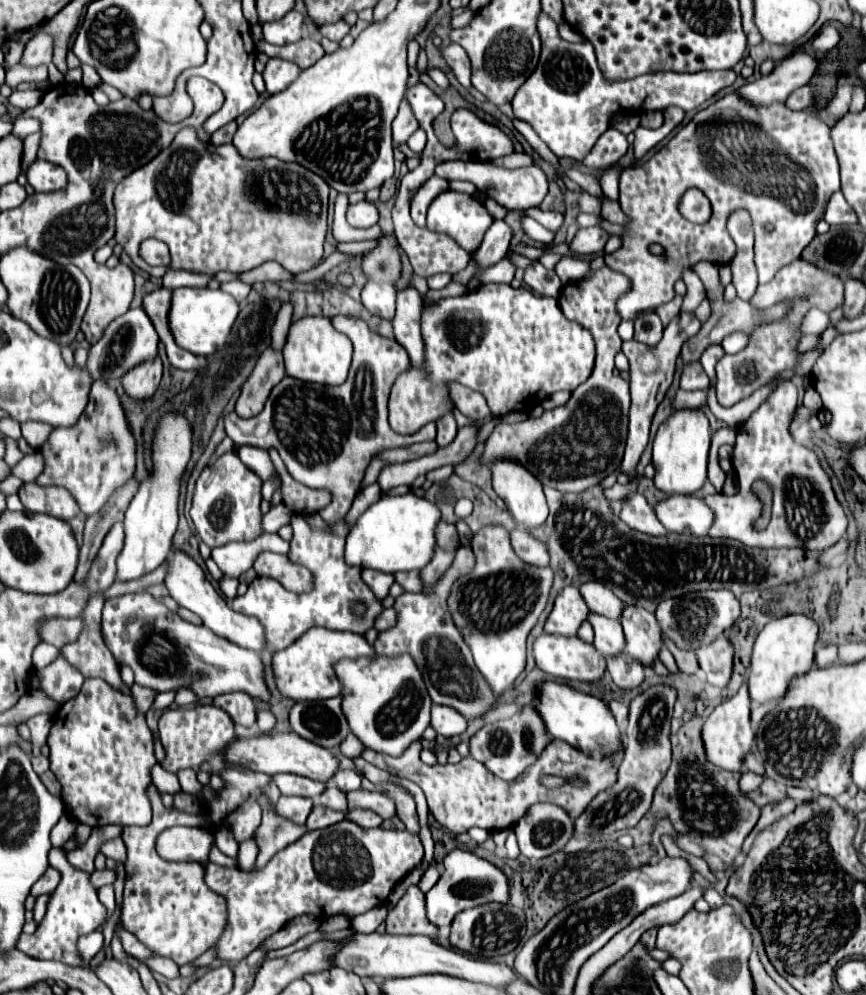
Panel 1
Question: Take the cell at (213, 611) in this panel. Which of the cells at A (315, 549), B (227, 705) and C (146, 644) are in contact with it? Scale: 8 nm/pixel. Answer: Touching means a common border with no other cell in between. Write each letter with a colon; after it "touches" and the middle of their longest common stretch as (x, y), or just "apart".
A: touches (253, 617)
B: apart
C: touches (229, 640)

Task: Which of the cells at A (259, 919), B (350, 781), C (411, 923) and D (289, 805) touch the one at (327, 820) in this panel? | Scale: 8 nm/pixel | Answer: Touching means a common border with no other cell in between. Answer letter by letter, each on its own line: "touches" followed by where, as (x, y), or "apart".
A: touches (326, 827)
B: apart
C: apart
D: touches (309, 813)

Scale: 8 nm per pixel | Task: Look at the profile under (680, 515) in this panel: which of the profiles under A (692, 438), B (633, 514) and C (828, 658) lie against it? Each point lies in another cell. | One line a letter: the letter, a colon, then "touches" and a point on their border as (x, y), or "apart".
A: touches (679, 493)
B: touches (659, 520)
C: apart

